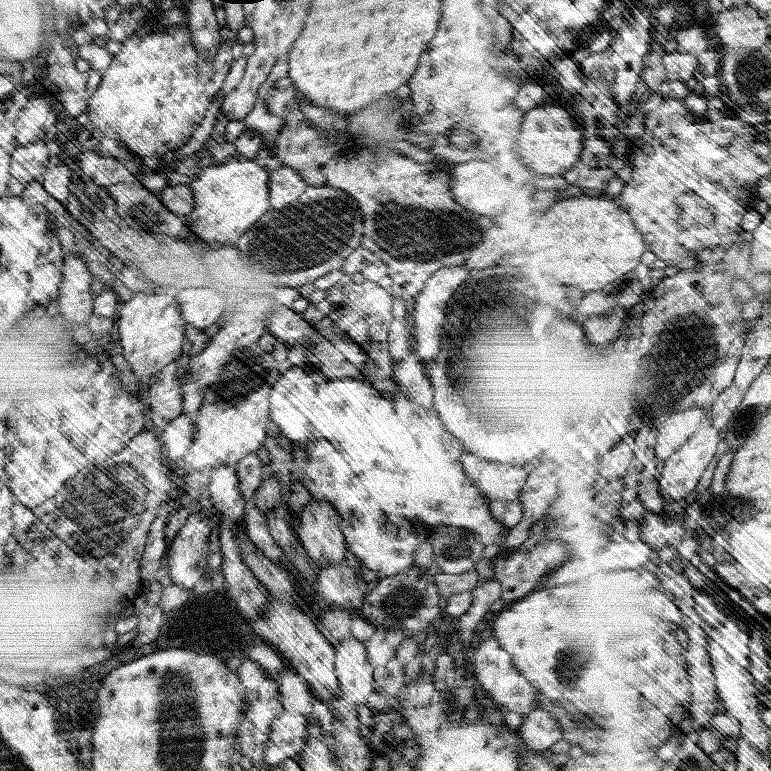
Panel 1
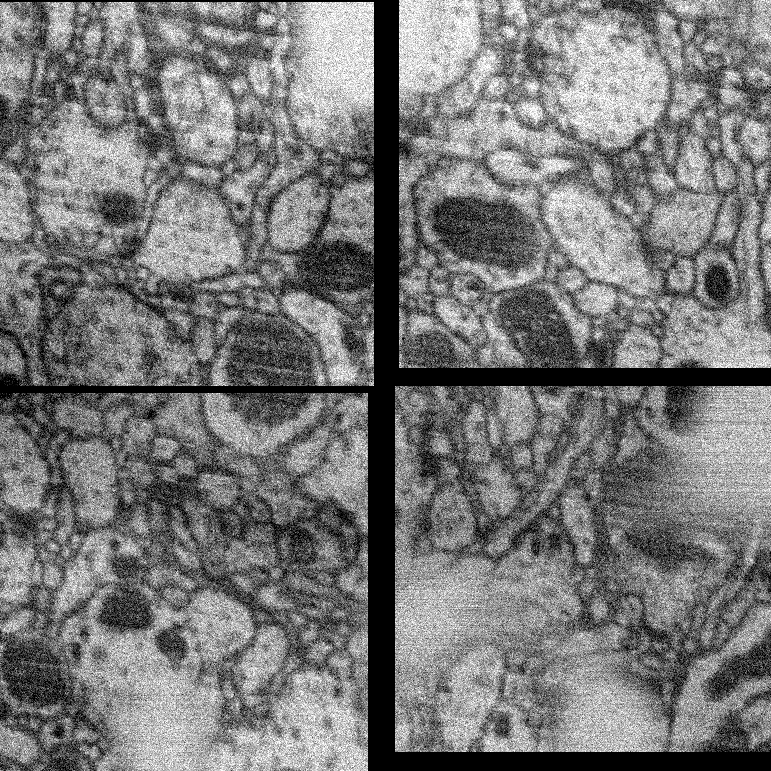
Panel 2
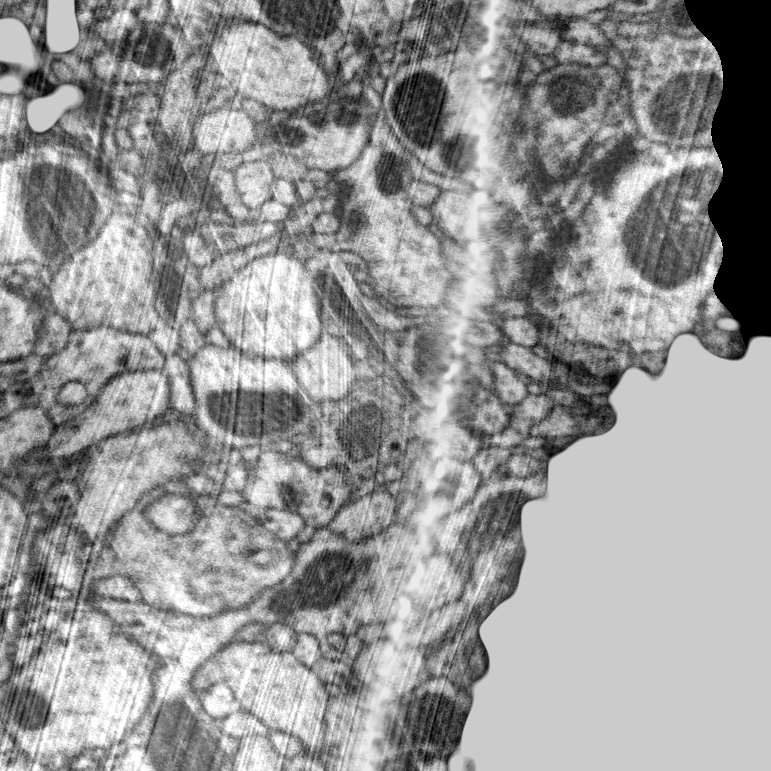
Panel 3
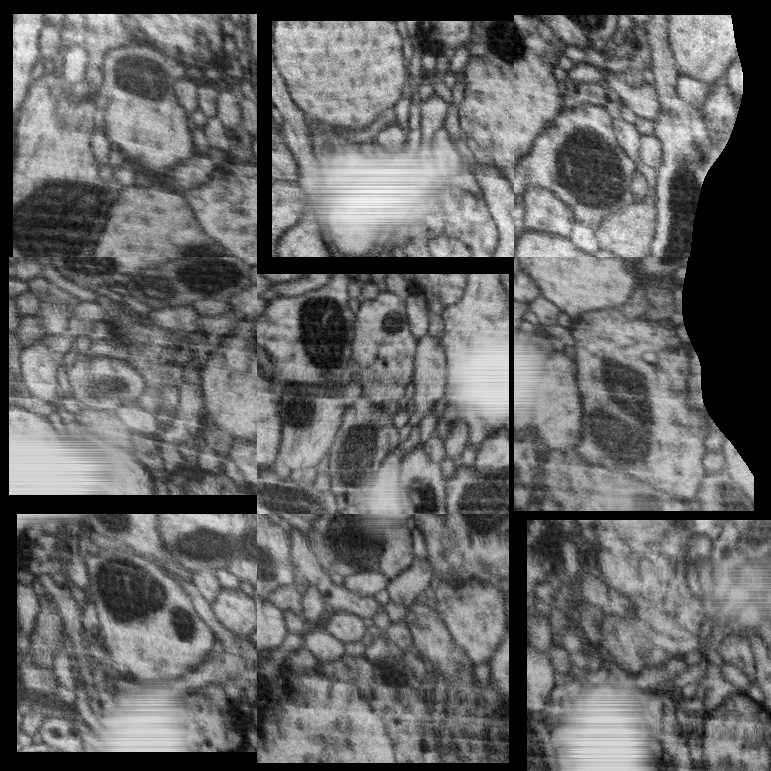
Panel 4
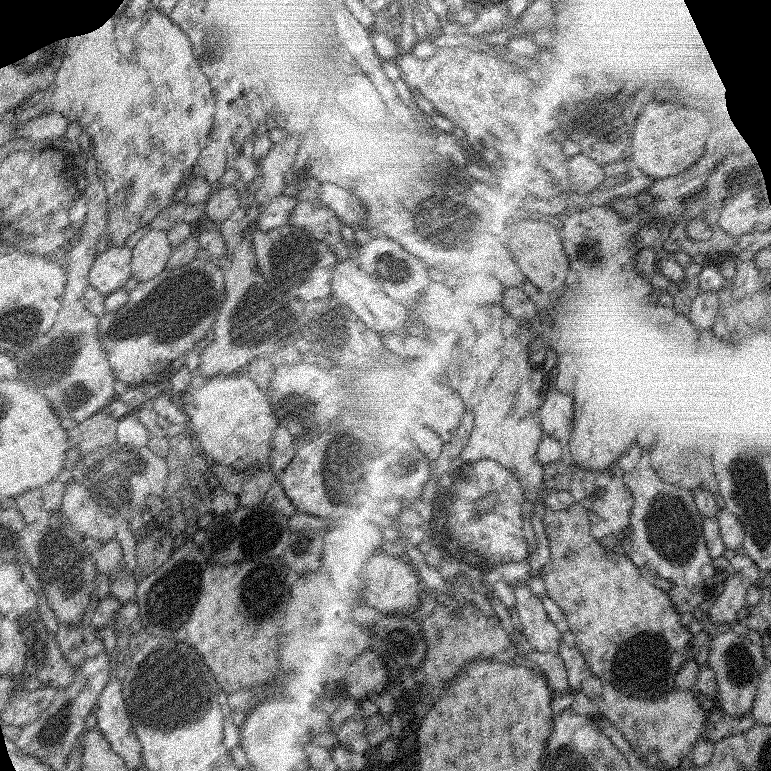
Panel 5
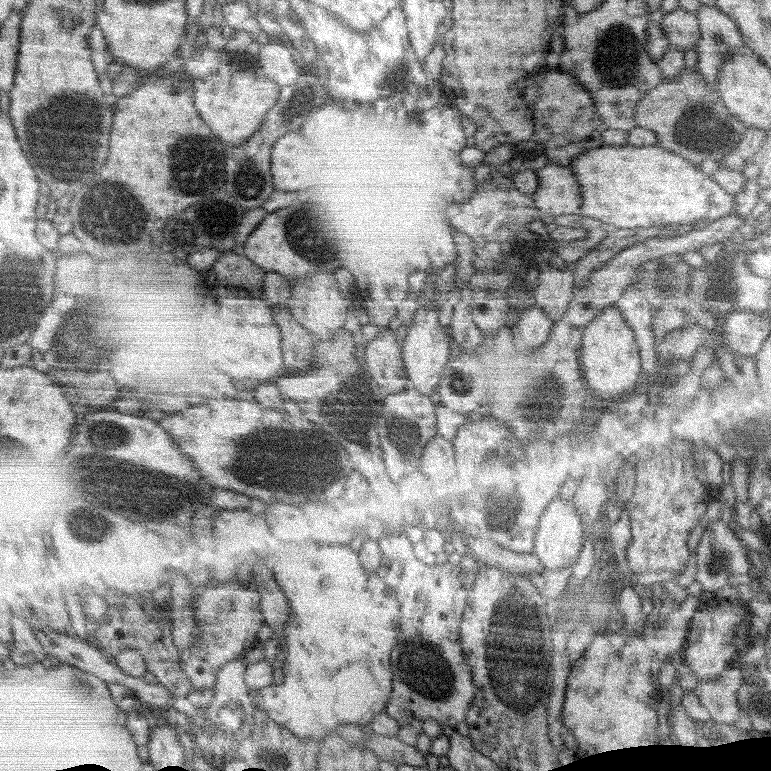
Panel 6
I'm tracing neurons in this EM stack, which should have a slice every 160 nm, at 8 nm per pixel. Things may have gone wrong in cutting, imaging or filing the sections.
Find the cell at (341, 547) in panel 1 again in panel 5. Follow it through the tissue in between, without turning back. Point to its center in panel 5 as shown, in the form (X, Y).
(359, 290)

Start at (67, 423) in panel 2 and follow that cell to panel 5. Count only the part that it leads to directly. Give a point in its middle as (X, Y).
(80, 507)

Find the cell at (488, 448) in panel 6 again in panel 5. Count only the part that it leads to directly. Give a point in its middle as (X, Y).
(350, 210)

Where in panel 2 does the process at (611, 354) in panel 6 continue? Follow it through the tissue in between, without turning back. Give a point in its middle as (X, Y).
(637, 355)

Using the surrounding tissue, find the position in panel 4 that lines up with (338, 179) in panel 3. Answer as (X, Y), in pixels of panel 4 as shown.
(148, 481)

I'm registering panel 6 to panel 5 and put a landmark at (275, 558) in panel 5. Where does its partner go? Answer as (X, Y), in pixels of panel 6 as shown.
(216, 195)

